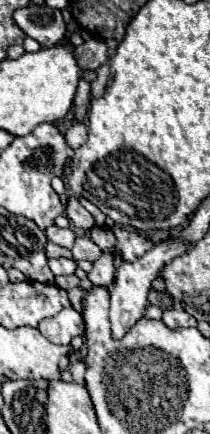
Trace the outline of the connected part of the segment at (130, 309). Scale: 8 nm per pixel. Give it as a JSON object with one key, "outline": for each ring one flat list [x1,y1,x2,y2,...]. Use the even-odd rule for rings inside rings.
{"outline":[[170,238,170,240,162,240,160,244,156,244,152,250,148,250,142,258,138,258,136,262,124,262,118,272,116,272,116,282,112,286,112,292,110,292,110,320,112,320,112,336,114,338,122,338,142,316,144,316,144,310,148,306,148,292,150,292,150,284,152,284,152,278,158,276,160,268,170,262,172,258,176,256,182,256,186,250,190,248,190,244,184,244,184,242,178,242,176,238]]}

